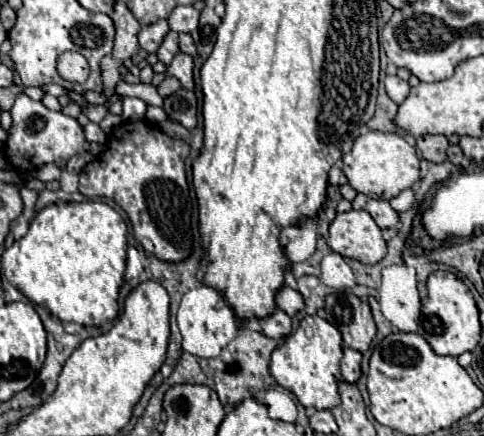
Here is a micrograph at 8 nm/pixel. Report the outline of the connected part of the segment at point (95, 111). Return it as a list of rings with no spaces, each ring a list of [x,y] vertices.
[[[69,92],[67,95],[81,108],[82,113],[85,114],[89,120],[94,123],[100,123],[109,113],[109,110],[106,106],[90,104],[80,94]]]

